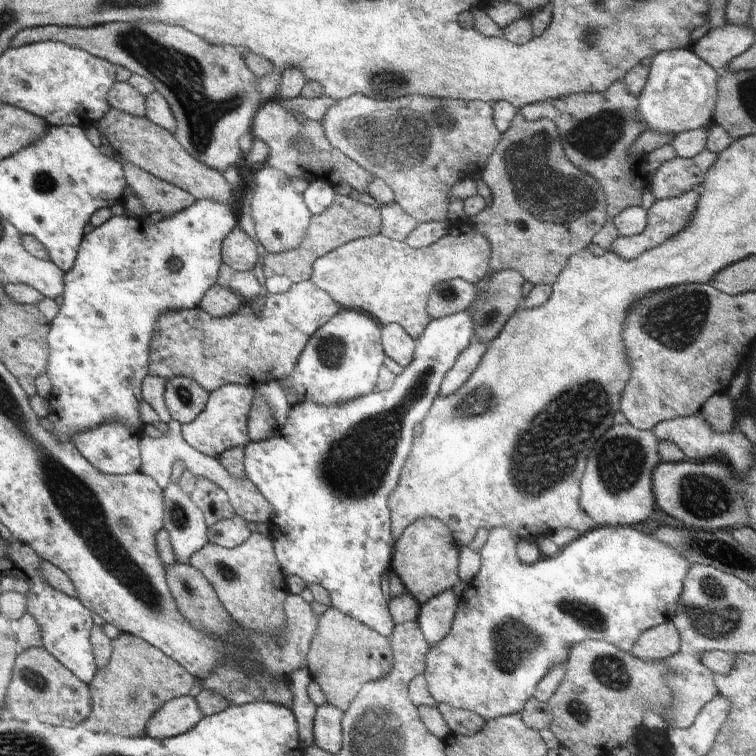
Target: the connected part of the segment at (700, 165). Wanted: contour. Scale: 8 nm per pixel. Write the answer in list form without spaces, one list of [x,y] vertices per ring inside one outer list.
[[[704,149],[695,157],[681,159],[677,156],[674,160],[662,163],[650,178],[652,194],[656,199],[669,199],[700,186],[718,155]]]

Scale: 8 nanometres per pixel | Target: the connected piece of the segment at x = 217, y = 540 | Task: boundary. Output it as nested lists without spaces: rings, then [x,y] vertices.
[[[234,515],[229,520],[220,521],[207,527],[207,537],[210,543],[233,549],[240,546],[252,532],[248,529],[248,521]]]

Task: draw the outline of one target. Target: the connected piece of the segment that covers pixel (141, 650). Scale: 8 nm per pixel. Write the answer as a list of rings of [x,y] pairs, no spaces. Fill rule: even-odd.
[[[120,631],[118,637],[111,640],[111,646],[109,663],[98,669],[87,685],[91,694],[91,713],[80,725],[97,733],[144,736],[148,719],[164,703],[188,696],[198,678],[149,642],[127,632]]]

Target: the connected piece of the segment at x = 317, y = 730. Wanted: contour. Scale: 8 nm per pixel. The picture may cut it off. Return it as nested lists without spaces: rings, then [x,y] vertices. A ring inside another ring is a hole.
[[[328,702],[316,707],[313,720],[313,737],[316,746],[337,755],[343,739],[341,718],[344,712]]]

